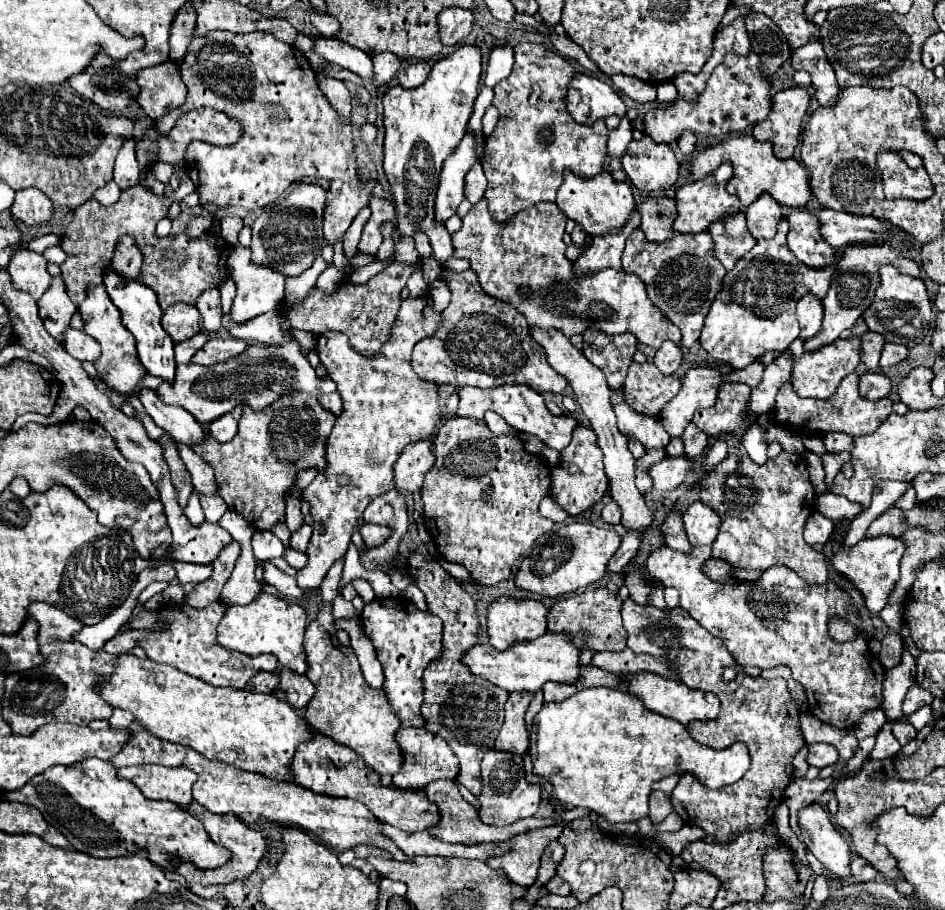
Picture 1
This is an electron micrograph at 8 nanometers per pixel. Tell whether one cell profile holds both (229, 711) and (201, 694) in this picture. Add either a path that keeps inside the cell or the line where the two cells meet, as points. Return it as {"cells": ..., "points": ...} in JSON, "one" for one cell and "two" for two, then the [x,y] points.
{"cells":"one","points":[[218,710]]}

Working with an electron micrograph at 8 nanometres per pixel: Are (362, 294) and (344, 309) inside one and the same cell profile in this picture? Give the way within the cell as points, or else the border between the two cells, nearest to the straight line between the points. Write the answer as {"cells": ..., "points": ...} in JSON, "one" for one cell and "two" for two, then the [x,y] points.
{"cells":"one","points":[[350,299]]}

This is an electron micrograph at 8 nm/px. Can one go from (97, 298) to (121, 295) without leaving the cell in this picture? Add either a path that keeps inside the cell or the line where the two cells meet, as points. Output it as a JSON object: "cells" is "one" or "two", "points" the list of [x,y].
{"cells":"two","points":[[103,284],[106,286],[110,299],[120,310],[122,323],[135,337],[140,361],[147,371]]}

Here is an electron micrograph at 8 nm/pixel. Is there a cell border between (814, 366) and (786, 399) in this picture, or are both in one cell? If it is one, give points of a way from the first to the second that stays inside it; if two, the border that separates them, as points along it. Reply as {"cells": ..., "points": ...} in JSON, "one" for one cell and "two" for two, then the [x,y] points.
{"cells":"two","points":[[789,382],[800,397],[826,400],[833,397],[842,379],[854,372]]}

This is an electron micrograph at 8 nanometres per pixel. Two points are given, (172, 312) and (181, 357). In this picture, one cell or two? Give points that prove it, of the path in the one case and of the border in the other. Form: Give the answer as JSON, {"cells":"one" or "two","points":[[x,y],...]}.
{"cells":"two","points":[[175,344],[191,339],[194,335],[196,335],[196,333],[199,333],[202,329]]}

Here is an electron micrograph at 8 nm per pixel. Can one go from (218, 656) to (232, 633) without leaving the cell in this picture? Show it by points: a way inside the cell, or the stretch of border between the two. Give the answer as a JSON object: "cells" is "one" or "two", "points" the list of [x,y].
{"cells":"two","points":[[225,604],[226,611],[224,611],[224,617],[222,617],[222,621],[220,621],[219,628],[217,629],[218,645],[251,656],[266,654]]}

